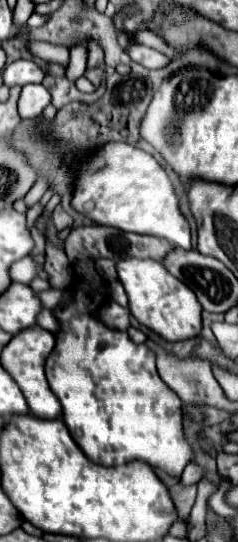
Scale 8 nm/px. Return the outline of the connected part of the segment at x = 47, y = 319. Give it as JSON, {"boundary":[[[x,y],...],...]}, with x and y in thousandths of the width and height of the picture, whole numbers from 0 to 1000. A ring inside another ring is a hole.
{"boundary":[[[164,576],[155,598],[164,598],[172,605],[206,609],[206,613],[239,613],[239,609],[248,609],[248,598],[239,598],[239,590],[231,590],[231,583],[223,583],[214,576]]]}

